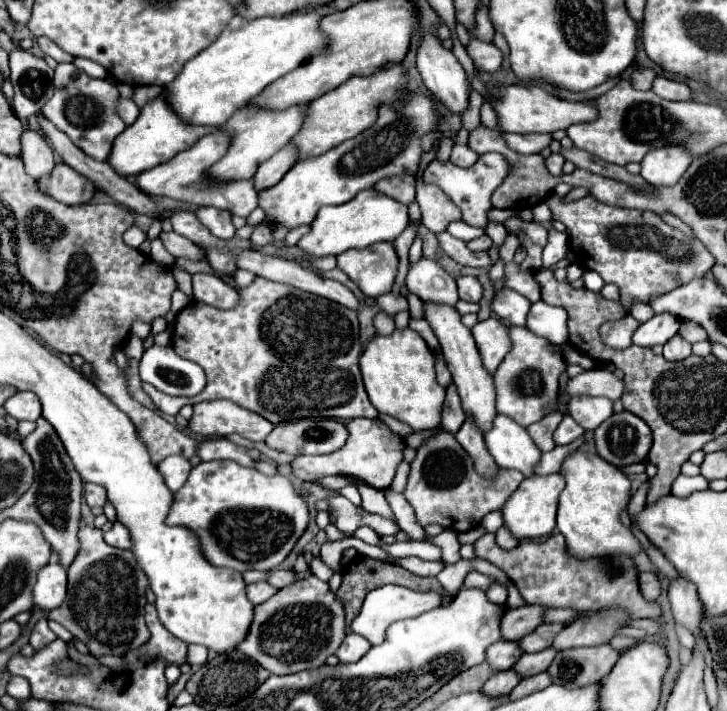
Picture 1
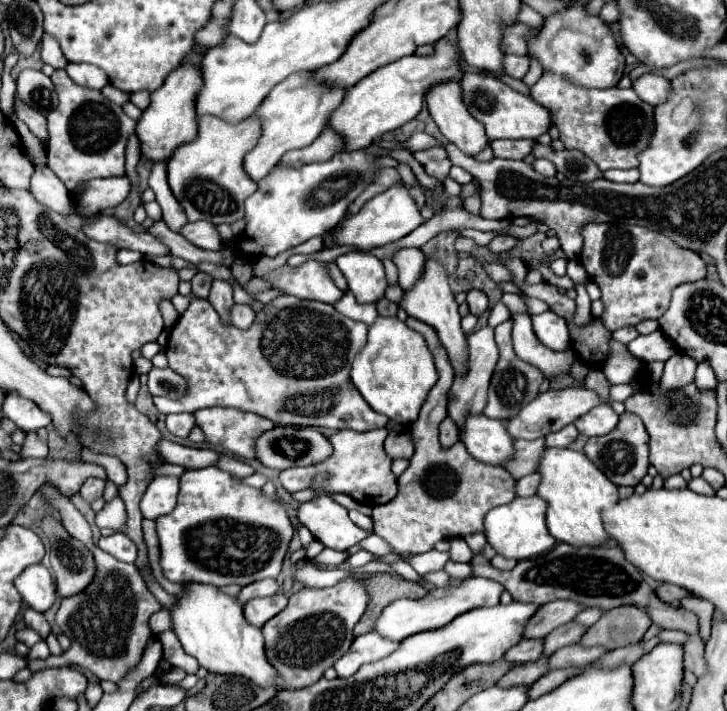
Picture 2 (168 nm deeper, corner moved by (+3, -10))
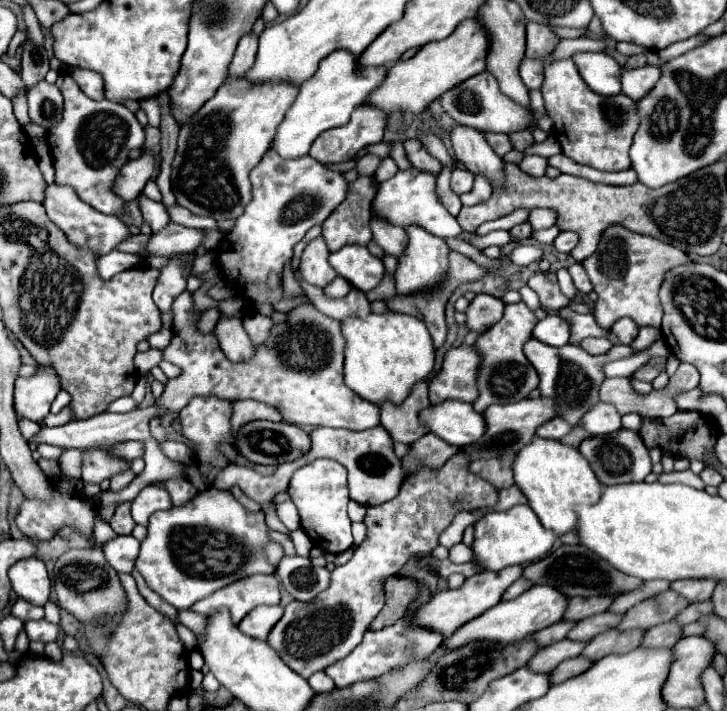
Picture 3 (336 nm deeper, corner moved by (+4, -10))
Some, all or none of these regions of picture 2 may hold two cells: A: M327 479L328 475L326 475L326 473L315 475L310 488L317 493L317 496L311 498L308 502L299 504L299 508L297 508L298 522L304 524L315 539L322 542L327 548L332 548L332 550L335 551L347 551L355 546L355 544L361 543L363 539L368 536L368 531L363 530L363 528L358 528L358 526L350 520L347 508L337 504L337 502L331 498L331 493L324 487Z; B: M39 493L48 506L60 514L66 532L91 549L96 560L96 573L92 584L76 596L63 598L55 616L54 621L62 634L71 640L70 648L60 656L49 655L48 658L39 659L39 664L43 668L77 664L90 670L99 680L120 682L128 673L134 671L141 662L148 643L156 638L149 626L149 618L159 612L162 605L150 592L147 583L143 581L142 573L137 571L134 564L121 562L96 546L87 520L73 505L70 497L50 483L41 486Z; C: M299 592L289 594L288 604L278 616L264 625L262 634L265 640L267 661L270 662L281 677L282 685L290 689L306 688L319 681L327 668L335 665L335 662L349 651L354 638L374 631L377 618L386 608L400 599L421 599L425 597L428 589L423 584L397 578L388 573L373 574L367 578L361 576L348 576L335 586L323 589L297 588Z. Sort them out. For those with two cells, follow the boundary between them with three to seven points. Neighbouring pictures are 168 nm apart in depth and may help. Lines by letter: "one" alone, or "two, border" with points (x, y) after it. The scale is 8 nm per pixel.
A: one
B: one
C: two, border (364, 579), (368, 603), (352, 630), (355, 637)

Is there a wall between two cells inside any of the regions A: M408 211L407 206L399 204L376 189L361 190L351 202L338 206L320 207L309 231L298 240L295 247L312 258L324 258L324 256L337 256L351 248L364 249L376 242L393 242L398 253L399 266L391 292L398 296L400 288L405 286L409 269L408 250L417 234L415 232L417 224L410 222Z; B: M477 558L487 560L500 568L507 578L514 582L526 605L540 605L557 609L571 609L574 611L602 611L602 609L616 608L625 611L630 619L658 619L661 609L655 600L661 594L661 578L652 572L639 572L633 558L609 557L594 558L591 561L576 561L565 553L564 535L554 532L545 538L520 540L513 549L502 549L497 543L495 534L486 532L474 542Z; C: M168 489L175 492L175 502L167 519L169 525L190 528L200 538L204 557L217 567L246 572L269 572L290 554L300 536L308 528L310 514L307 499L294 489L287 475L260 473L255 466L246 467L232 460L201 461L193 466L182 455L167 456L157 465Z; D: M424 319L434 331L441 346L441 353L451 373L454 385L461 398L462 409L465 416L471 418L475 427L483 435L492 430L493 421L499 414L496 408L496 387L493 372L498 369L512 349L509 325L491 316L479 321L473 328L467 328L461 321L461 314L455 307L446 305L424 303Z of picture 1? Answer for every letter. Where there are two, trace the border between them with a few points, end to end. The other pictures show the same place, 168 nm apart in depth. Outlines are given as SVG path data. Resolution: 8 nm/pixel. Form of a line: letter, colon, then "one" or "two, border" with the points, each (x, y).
A: two, border (410, 222), (393, 240), (393, 243)
B: two, border (639, 572), (636, 575), (636, 581), (640, 593), (649, 601), (654, 601)
C: two, border (193, 467), (185, 480), (177, 492)
D: two, border (471, 329), (470, 331), (481, 362), (492, 373)

